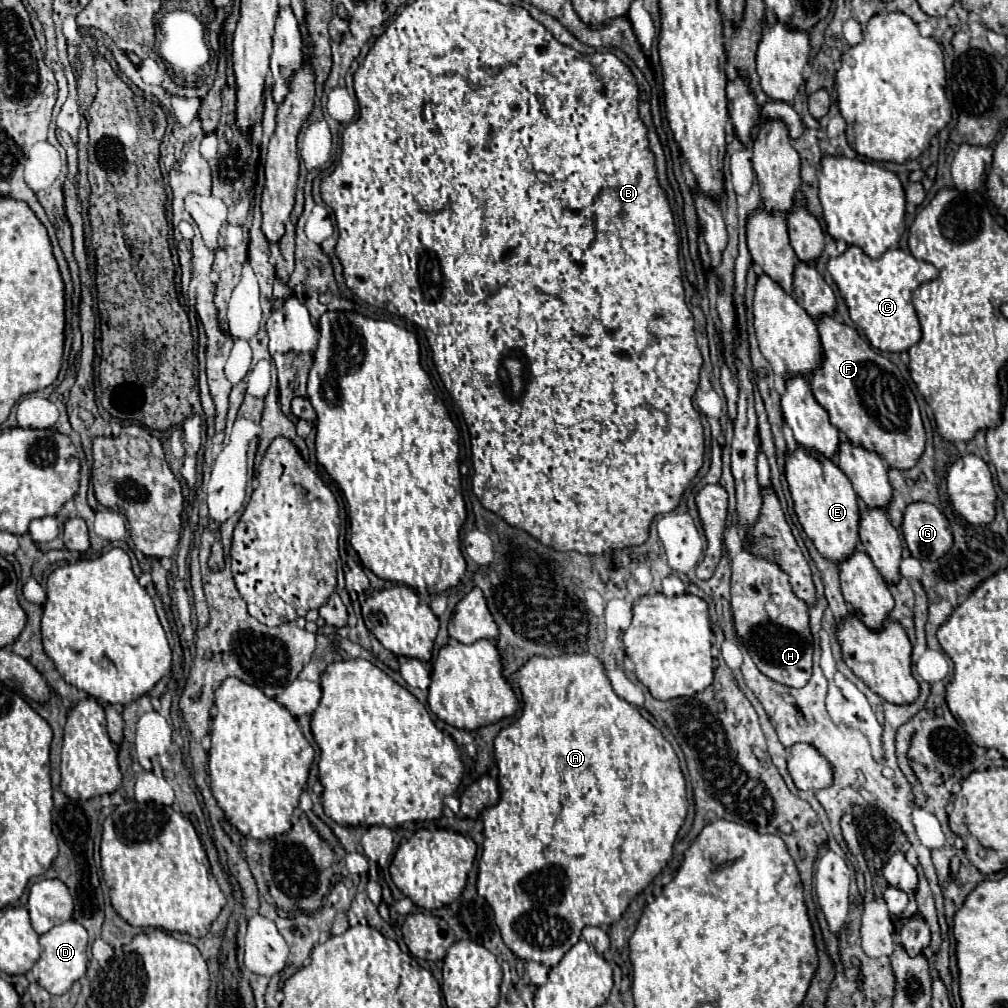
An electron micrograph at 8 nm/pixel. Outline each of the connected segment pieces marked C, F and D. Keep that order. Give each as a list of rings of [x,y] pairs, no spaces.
[[[850,246],[844,254],[828,262],[828,272],[848,304],[850,318],[862,328],[874,348],[882,352],[904,352],[922,338],[912,306],[912,292],[938,276],[938,270],[930,262],[920,262],[900,248],[890,248],[878,260],[872,260],[858,246]]]
[[[822,316],[816,320],[816,328],[820,334],[820,346],[822,346],[822,364],[812,370],[810,376],[810,388],[820,402],[822,408],[828,410],[830,422],[856,446],[864,446],[868,450],[874,450],[886,466],[906,470],[912,468],[920,454],[924,452],[924,426],[918,410],[918,402],[910,390],[910,394],[902,386],[902,374],[900,370],[882,354],[872,350],[872,346],[856,332],[856,328],[846,326],[844,322],[834,320],[832,316]]]
[[[68,920],[64,924],[54,926],[46,934],[42,934],[40,944],[42,944],[42,954],[40,954],[38,962],[32,966],[32,976],[50,994],[68,992],[70,986],[86,974],[86,966],[88,966],[88,956],[86,956],[88,932],[86,932],[86,928],[74,920]]]

